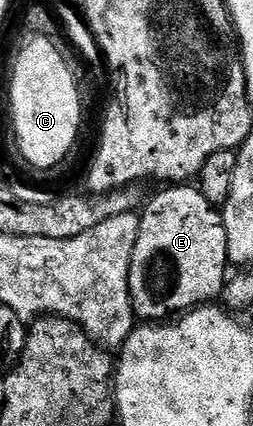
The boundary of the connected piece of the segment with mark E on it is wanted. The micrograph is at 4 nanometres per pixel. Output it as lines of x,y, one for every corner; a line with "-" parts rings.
172,185
160,189
146,207
147,203
143,208
144,215
142,211
139,216
138,241
134,245
128,278
130,301
137,320
168,321
194,307
203,307
219,300
230,271
223,214
212,207
210,201
206,201
200,190
192,185

